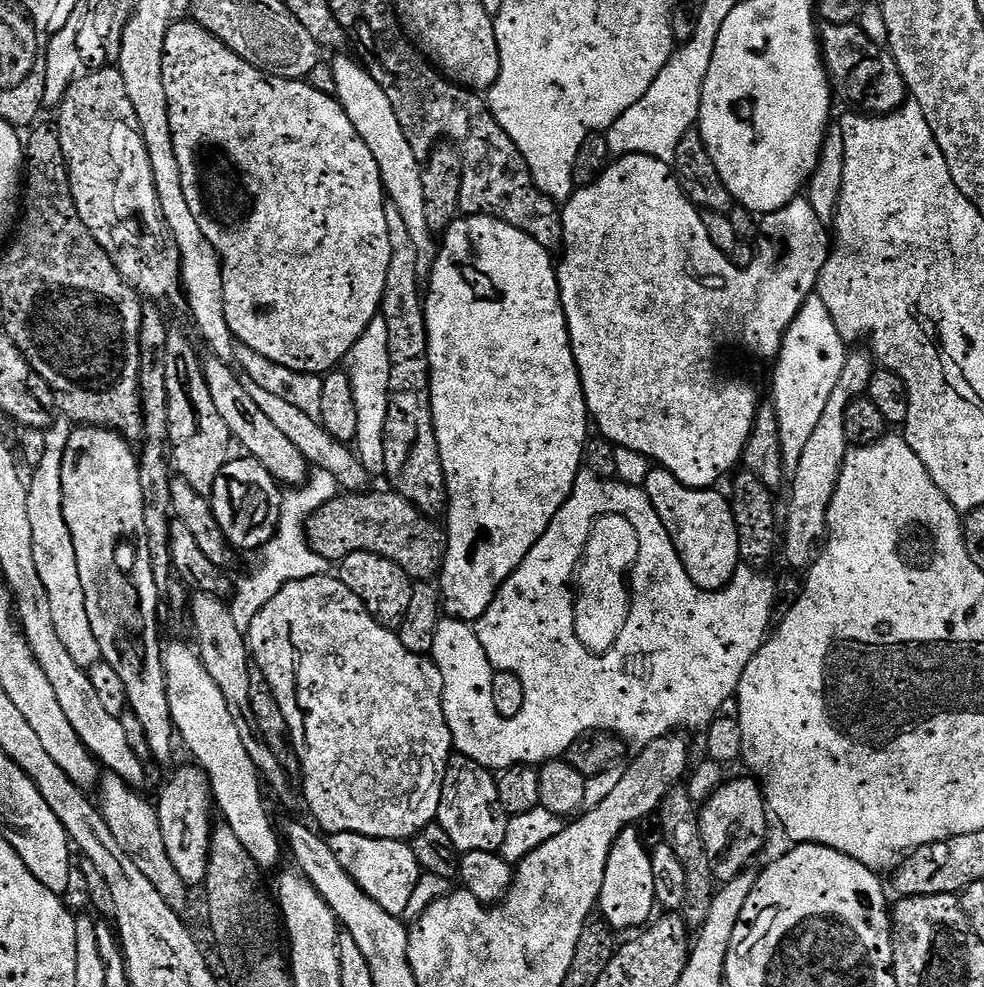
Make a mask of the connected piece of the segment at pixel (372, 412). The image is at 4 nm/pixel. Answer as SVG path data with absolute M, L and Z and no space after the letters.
M378 315L370 326L358 338L350 350L346 361L348 381L352 383L354 406L358 410L358 434L354 441L364 469L369 477L384 476L386 450L384 449L384 431L386 430L386 410L388 409L388 391L390 390L390 334L386 330L384 317Z

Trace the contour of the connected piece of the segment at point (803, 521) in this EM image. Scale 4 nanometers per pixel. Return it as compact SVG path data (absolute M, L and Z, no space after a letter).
M849 351L842 378L838 378L838 386L834 386L834 391L830 393L818 427L814 434L810 434L810 442L806 442L806 450L802 450L802 458L794 469L792 497L788 500L788 517L785 520L783 517L782 520L782 556L784 552L785 558L788 559L787 567L792 570L811 568L816 557L820 555L828 534L830 502L838 486L842 462L850 447L846 438L846 410L850 410L853 400L861 399L867 393L874 371L874 357L871 351L863 351Z

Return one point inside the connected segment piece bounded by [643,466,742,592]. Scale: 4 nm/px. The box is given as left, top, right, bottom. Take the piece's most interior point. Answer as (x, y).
(700, 521)

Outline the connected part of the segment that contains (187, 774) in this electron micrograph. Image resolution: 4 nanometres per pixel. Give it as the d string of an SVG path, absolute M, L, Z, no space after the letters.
M199 766L192 768L180 768L164 784L160 792L160 804L155 805L156 813L162 826L162 839L166 842L166 854L170 854L170 862L174 864L174 870L178 872L178 878L182 878L189 886L203 885L208 877L208 851L212 841L212 829L214 819L214 801L212 799L212 787L208 781L208 775Z

